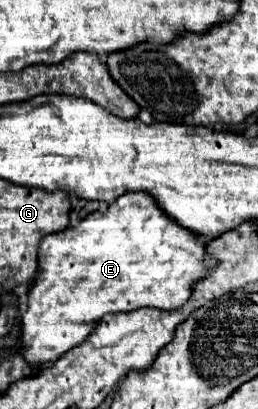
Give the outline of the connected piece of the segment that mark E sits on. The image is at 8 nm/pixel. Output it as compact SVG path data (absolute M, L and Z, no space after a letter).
M125 193L105 209L89 213L77 227L67 227L41 241L39 269L29 289L27 311L21 315L17 351L31 367L41 367L55 361L55 357L61 357L71 345L79 345L107 313L129 313L141 307L163 311L177 309L189 299L195 281L203 279L213 265L215 261L207 257L205 245L197 243L193 233L187 233L187 229L175 225L175 221L163 217L163 213L155 209L151 197L145 193Z

